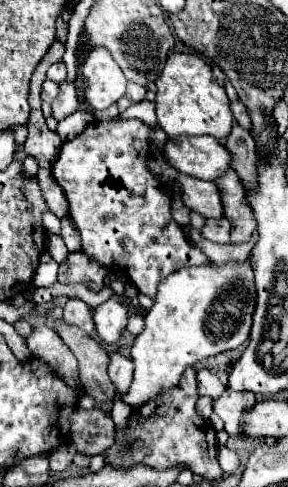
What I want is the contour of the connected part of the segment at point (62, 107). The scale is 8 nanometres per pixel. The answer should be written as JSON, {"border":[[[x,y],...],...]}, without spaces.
{"border":[[[62,83],[60,93],[52,103],[52,117],[56,121],[72,115],[78,109],[78,95],[76,95],[76,85],[74,83]]]}

